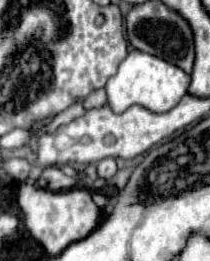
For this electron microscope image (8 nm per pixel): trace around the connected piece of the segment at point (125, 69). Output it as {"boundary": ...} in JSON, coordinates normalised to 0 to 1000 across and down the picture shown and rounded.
{"boundary":[[[619,192],[590,238],[571,245],[562,276],[505,322],[514,406],[533,406],[533,421],[552,429],[600,421],[610,406],[638,406],[638,398],[686,406],[724,429],[800,429],[895,352],[895,330],[905,330],[905,291],[876,284],[848,253],[771,222],[743,222],[724,207],[686,207],[676,192]]]}

